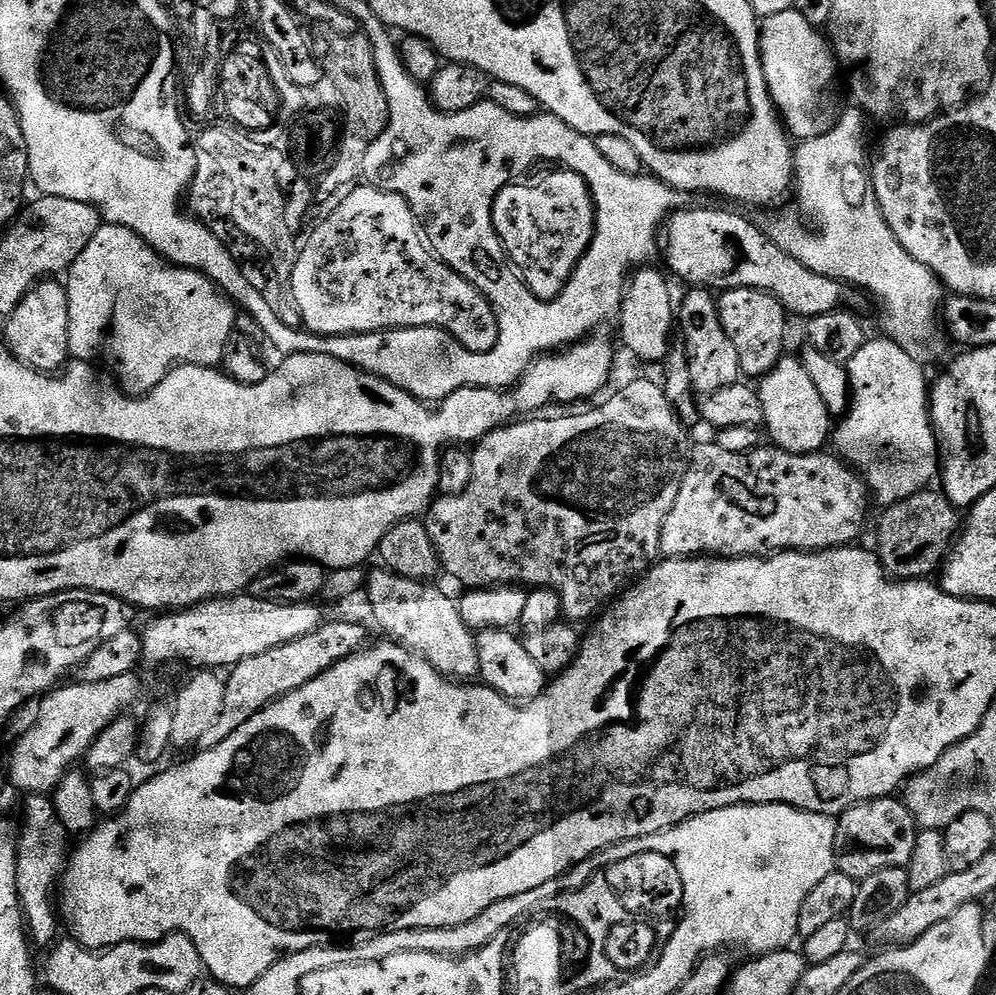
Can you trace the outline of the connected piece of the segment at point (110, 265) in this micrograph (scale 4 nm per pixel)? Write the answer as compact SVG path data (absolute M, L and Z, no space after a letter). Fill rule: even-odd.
M101 223L98 234L90 238L86 250L78 254L68 269L66 287L70 306L69 353L80 362L96 362L101 356L108 363L107 371L113 377L120 376L119 387L130 396L147 396L181 364L197 364L203 368L223 365L226 342L230 342L236 331L237 305L216 287L211 278L193 268L169 264L126 226Z

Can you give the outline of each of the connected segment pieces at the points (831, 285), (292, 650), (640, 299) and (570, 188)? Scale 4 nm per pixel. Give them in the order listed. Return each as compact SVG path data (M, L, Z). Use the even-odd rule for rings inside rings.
M681 207L679 210L673 211L672 215L668 217L666 223L662 228L662 260L668 263L667 271L671 273L673 277L677 276L680 280L685 280L686 283L692 284L688 286L699 286L704 290L727 290L729 288L753 288L754 290L762 290L768 292L774 298L778 298L778 302L782 302L784 311L791 314L793 317L796 316L812 316L808 318L819 318L827 316L828 313L837 311L841 307L840 300L845 300L847 307L852 310L856 310L856 307L860 304L861 293L856 290L849 290L841 281L830 278L829 276L823 276L818 274L814 270L810 270L806 266L802 266L802 262L798 262L798 258L794 258L790 254L786 254L786 250L782 250L782 246L778 246L768 236L767 231L763 227L760 228L756 224L751 224L744 216L739 216L736 212L727 212L724 208L684 208Z
M331 620L321 624L314 634L306 634L306 638L296 638L294 642L286 642L274 650L266 650L266 654L257 654L235 664L224 680L226 698L222 702L222 714L218 714L214 726L202 734L199 747L217 748L230 738L230 734L234 734L234 730L238 730L238 726L246 726L254 714L306 686L306 682L318 678L318 674L330 670L330 666L353 656L369 643L368 632L362 625L352 620Z
M656 266L638 268L632 273L628 287L624 290L624 301L618 317L620 336L624 339L625 346L640 360L663 361L673 343L672 332L674 336L674 321L678 312L675 307L672 309L672 288L668 285L669 277L661 272Z
M568 169L556 172L532 186L525 182L513 182L503 188L495 198L492 207L495 230L502 241L504 250L509 256L513 267L525 280L528 289L540 300L551 301L564 289L571 280L581 258L592 244L596 229L596 209L593 206L589 186L580 175Z

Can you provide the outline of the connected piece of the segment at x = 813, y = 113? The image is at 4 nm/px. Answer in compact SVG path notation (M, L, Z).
M794 10L765 16L760 24L760 57L762 70L766 74L766 86L789 137L797 141L809 140L818 134L826 134L836 125L838 107L835 84L838 61L821 29L810 26L810 22L806 22L806 18Z

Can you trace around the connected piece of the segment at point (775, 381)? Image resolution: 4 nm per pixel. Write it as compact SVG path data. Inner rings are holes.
M780 359L776 369L759 381L758 391L764 411L763 427L768 428L768 436L772 439L769 441L782 450L794 454L821 451L830 436L828 411L801 361L788 359Z

